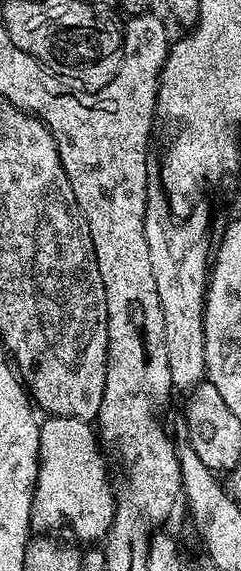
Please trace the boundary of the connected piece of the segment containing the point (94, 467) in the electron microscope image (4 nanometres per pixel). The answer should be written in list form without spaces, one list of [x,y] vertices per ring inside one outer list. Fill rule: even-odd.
[[[50,416],[41,421],[39,434],[39,472],[36,474],[36,488],[32,494],[29,527],[36,532],[52,532],[64,524],[70,524],[73,532],[82,540],[88,542],[101,541],[108,533],[113,522],[115,510],[115,493],[110,486],[106,464],[100,452],[100,442],[87,420],[78,417]]]

